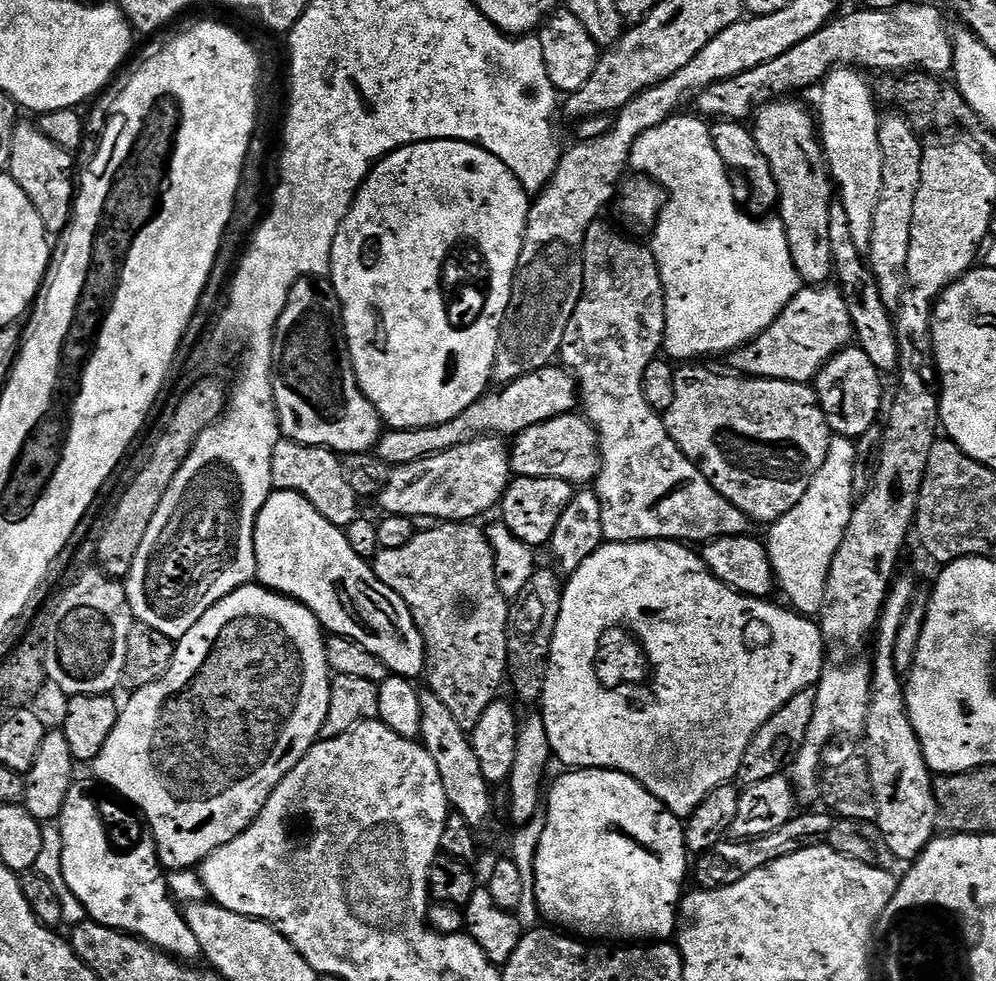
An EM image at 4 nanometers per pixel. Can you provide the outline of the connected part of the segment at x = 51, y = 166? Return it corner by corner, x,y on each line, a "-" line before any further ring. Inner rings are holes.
17,123
10,146
10,162
7,171
26,190
26,198
34,202
34,210
38,210
38,218
42,218
44,228
49,234
63,233
72,219
74,203
74,172
72,176
73,153
62,150
50,138
42,134
35,123

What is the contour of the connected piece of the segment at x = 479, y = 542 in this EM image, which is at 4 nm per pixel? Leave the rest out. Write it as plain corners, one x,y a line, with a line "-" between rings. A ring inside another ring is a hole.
440,522
436,528
417,531
406,546
398,550
380,548
371,561
376,573
388,591
399,596
410,610
416,628
424,639
427,687
454,714
454,722
471,733
478,726
478,718
497,699
500,683
505,683
508,670
506,630
510,600
500,593
495,580
495,557
485,533
472,522

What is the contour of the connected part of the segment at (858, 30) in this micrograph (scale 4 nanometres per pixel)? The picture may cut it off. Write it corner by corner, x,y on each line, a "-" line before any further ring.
897,2
892,8
869,8
864,12
848,12
837,15
828,21
823,28
819,28
810,38
798,42
798,46
790,46
786,54
766,62
762,66
754,66
754,70
746,70
734,78
726,78
722,82
714,82
697,92
694,97
695,111
701,117
719,122
721,120
739,120
748,122
753,119
754,113
764,105
781,99
787,94
796,94
811,84
819,85
824,77
834,68
855,66
857,69
877,68
880,72
904,72
907,68
921,68
921,73
932,78
948,76
952,70
952,37
948,32
949,17
943,11
939,12
932,4
904,4

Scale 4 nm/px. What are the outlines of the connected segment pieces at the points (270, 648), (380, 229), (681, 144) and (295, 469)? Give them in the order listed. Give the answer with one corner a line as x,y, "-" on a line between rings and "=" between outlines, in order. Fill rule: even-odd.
256,582
246,584
243,588
235,588
217,604
207,608
185,636
175,641
172,661
166,674
162,674
153,684
131,693
133,696
129,698
128,705
123,705
110,738
106,738
106,746
102,746
95,760
91,761
90,768
96,771
95,779
99,783
120,793
138,810
150,829
152,841
156,843
156,855
165,869
195,869
201,860
218,850
218,846
226,846
226,842
248,828
264,809
264,803
280,785
282,778
286,778
286,774
298,766
301,758
320,739
322,722
326,722
326,710
329,709
331,685
326,632
316,615
305,604
299,604
290,596
282,596
=
423,140
421,144
408,144
373,164
368,177
356,191
352,209
346,214
346,218
334,238
330,287
334,293
335,303
338,305
338,316
342,321
342,340
346,345
346,355
356,375
356,382
363,390
364,396
376,407
381,421
389,429
421,428
422,426
438,426
442,422
450,422
454,418
458,418
458,414
462,414
462,410
471,406
478,397
489,391
502,318
510,306
514,274
518,266
518,258
522,254
522,242
526,234
529,207
530,194
524,189
522,182
518,182
518,178
514,178
511,170
498,158
494,158
494,154
490,154
484,148
479,148
476,144
467,144
465,140
-
453,236
477,236
477,239
488,244
490,255
490,275
484,276
482,286
484,289
490,288
490,282
492,282
494,293
486,306
486,315
468,332
455,332
454,329
448,328
446,310
441,309
438,294
435,293
435,267
439,265
436,254
441,252
441,247
446,246
449,238
=
673,114
669,116
666,122
643,132
634,142
630,164
633,169
637,168
638,171
645,172
643,175
655,181
666,193
660,216
657,218
656,226
650,235
652,257
656,259
664,287
664,346
662,352
672,362
696,362
699,361
696,360
699,356
716,356
719,352
731,354
743,344
751,342
758,334
766,331
774,322
774,318
778,318
778,314
782,314
785,306
792,301
792,297
800,293
802,281
794,262
790,258
790,246
786,242
784,223
778,218
757,218
745,211
741,205
741,209
736,205
736,192
732,189
731,178
728,177
730,169
728,165
722,162
718,150
714,150
711,127
699,115
680,115
=
282,438
274,446
270,462
273,489
302,494
302,498
306,498
306,502
310,502
310,506
314,506
314,510
326,518
326,522
346,530
358,518
358,497
354,490
350,490
340,461
341,457
330,448
315,448

